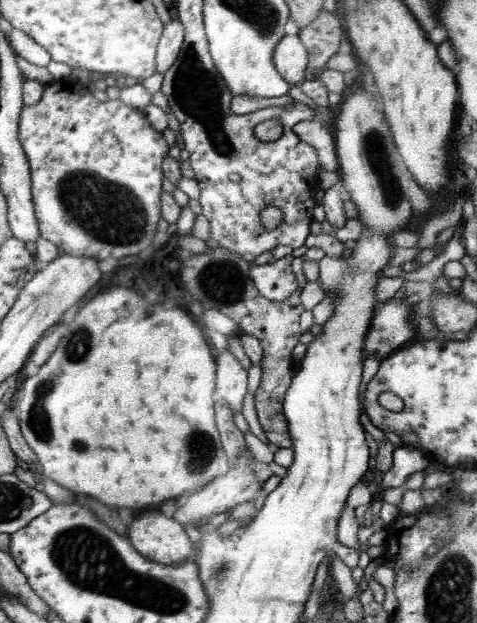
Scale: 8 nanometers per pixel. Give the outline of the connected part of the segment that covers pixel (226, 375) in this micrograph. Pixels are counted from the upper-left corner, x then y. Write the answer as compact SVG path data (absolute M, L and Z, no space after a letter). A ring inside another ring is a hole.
M219 351L216 376L216 394L229 402L233 414L240 411L247 393L247 370L230 351Z

